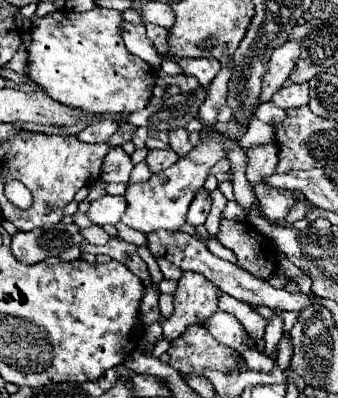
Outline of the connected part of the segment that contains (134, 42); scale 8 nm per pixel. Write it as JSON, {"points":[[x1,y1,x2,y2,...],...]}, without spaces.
{"points":[[123,23,121,25,121,37,123,37,123,41,125,41,125,45,127,45,127,49,133,53,133,55,137,55,137,57,141,57,143,61,147,61,153,69,157,69,159,65,161,65,161,61,159,61,159,53,155,51,155,47,151,45,151,41,147,39,147,35,145,35,145,25,143,23]]}

